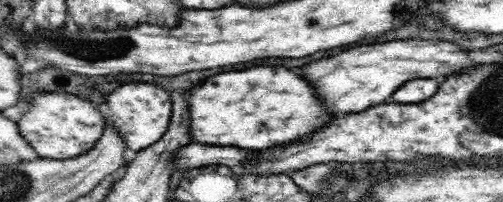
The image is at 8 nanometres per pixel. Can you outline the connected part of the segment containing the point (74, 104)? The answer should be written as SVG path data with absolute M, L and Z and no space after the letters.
M36 93L32 107L18 121L22 137L38 151L40 158L69 160L94 149L104 131L102 113L90 103L70 93Z

